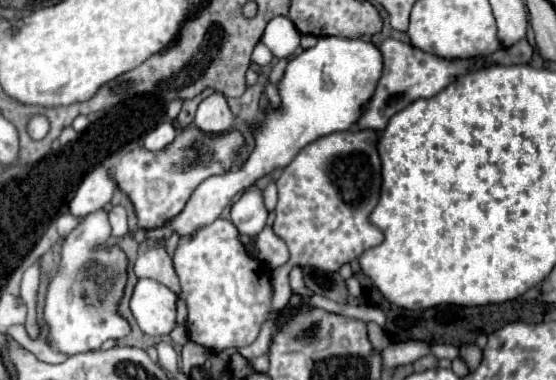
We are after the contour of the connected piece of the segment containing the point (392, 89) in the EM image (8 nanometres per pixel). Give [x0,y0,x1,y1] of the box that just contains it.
[357,40,477,132]

